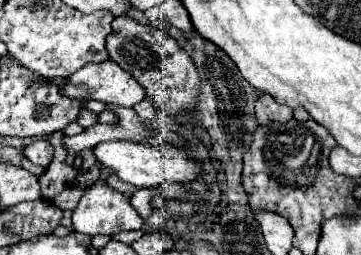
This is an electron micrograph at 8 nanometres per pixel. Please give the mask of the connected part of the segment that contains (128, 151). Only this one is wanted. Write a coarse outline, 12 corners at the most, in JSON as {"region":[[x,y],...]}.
{"region":[[102,142],[96,160],[138,188],[194,182],[202,168],[168,144]]}

